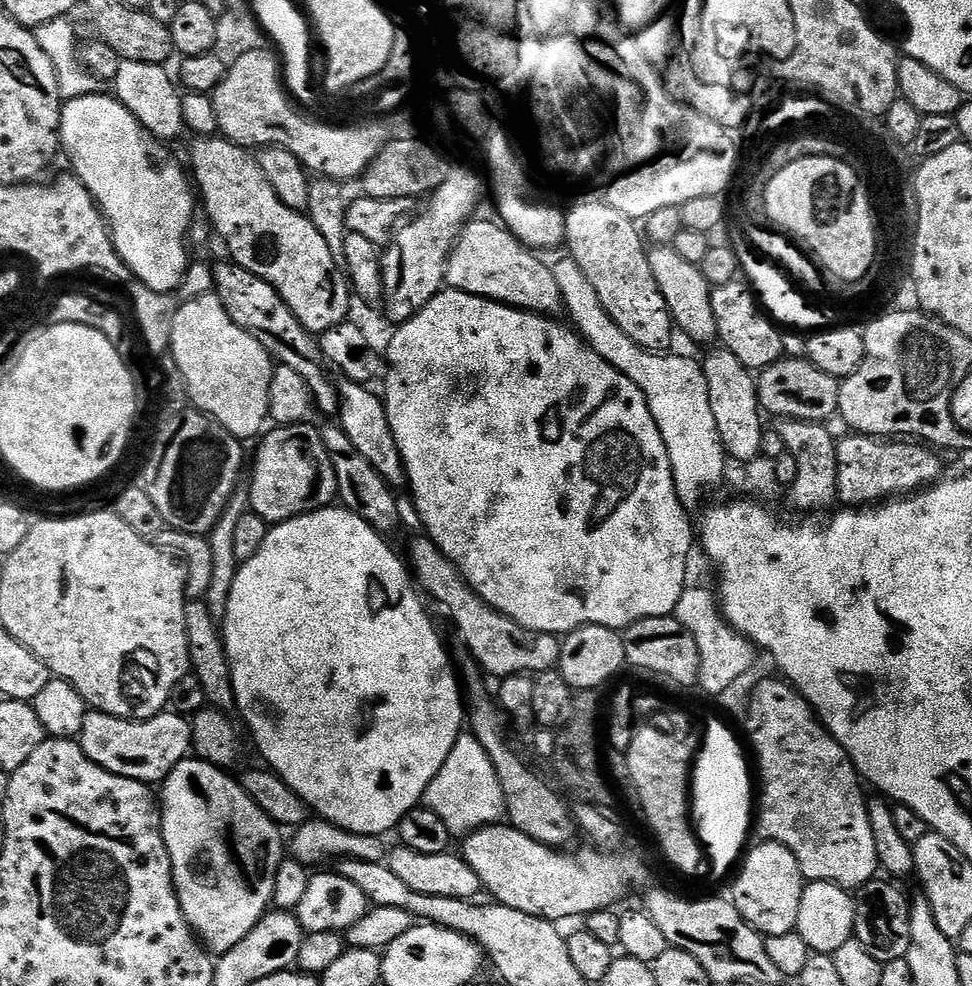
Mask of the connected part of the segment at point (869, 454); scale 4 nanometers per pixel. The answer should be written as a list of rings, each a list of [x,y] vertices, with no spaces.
[[[848,434],[836,445],[839,503],[844,506],[876,506],[889,498],[908,498],[919,493],[941,479],[940,460],[935,454],[931,447],[920,442],[889,442],[875,436]]]

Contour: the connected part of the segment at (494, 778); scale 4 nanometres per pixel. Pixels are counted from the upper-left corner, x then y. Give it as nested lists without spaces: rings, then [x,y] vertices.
[[[462,734],[456,739],[454,750],[424,792],[423,805],[442,818],[454,836],[460,836],[486,828],[489,824],[498,824],[505,819],[506,809],[502,786],[498,782],[498,774],[494,774],[494,766],[478,746],[471,734]]]

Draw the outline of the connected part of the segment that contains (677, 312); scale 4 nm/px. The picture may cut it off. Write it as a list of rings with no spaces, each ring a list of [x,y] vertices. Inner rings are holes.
[[[653,247],[648,254],[650,270],[654,274],[654,282],[658,282],[658,290],[662,298],[666,298],[668,312],[672,315],[673,325],[680,328],[696,344],[717,343],[716,323],[714,322],[714,306],[712,305],[713,285],[699,267],[678,258],[674,249],[669,247]]]

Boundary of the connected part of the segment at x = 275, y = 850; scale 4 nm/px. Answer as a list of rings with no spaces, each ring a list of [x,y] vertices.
[[[185,758],[181,764],[174,766],[174,770],[162,782],[164,793],[161,791],[158,796],[160,831],[164,833],[166,850],[172,863],[172,885],[176,887],[176,897],[180,903],[180,909],[186,918],[186,922],[202,941],[205,949],[212,954],[234,950],[234,946],[238,946],[238,942],[242,942],[242,938],[246,938],[246,934],[250,934],[250,930],[254,930],[257,922],[264,917],[265,912],[269,911],[274,894],[274,878],[278,875],[278,866],[286,858],[286,840],[280,837],[281,829],[248,797],[248,793],[244,791],[243,787],[237,781],[235,784],[228,776],[231,775],[225,769],[209,764],[206,760]]]

